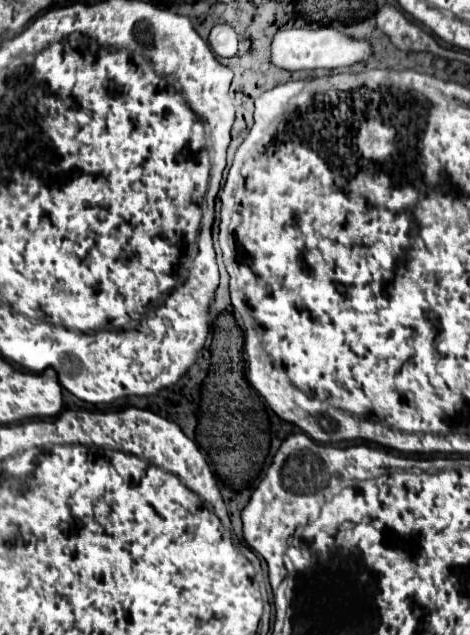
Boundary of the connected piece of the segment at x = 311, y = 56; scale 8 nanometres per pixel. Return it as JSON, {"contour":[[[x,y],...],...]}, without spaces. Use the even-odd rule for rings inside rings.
{"contour":[[[288,28],[280,30],[272,42],[272,64],[284,70],[314,70],[314,68],[342,68],[366,62],[372,56],[372,46],[368,40],[350,38],[332,28]]]}

